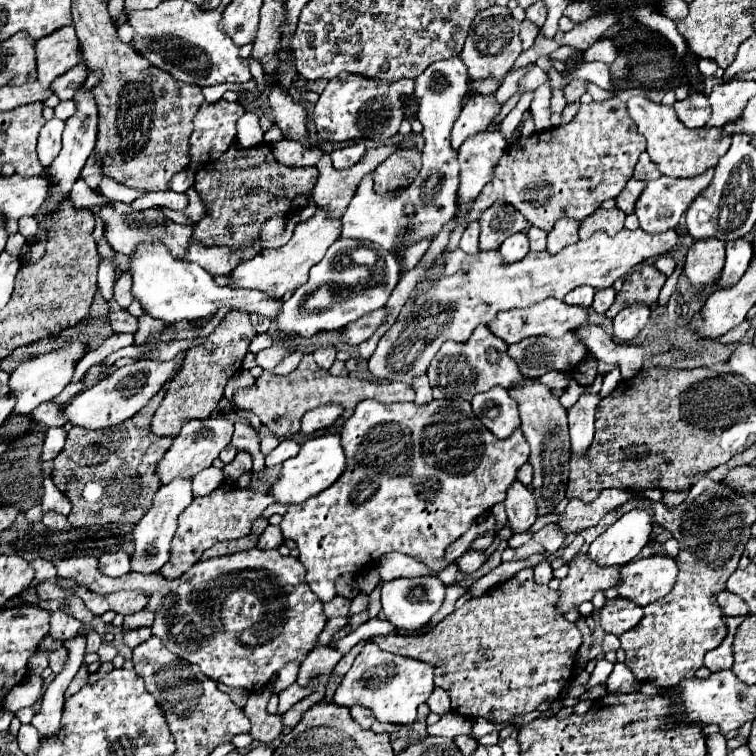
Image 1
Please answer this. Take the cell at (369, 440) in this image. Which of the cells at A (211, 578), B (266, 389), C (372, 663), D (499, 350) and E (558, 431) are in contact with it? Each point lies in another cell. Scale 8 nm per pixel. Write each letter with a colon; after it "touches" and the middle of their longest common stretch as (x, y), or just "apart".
A: touches (307, 583)
B: touches (382, 402)
C: apart
D: touches (452, 399)
E: touches (527, 442)

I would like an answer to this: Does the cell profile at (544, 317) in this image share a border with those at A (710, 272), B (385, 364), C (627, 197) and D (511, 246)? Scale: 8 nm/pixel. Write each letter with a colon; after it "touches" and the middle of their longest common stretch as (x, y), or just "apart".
A: apart
B: touches (525, 307)
C: apart
D: apart

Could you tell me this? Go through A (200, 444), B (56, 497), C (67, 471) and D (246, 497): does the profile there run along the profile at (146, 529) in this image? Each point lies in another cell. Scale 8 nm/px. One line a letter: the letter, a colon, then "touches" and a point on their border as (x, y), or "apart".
A: touches (175, 477)
B: apart
C: touches (148, 504)
D: touches (175, 535)

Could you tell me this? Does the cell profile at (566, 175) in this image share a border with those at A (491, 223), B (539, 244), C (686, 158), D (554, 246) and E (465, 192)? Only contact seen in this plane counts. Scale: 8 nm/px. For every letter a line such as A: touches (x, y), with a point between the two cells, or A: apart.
A: touches (507, 204)
B: touches (540, 228)
C: touches (636, 127)
D: touches (562, 218)
E: touches (483, 185)

